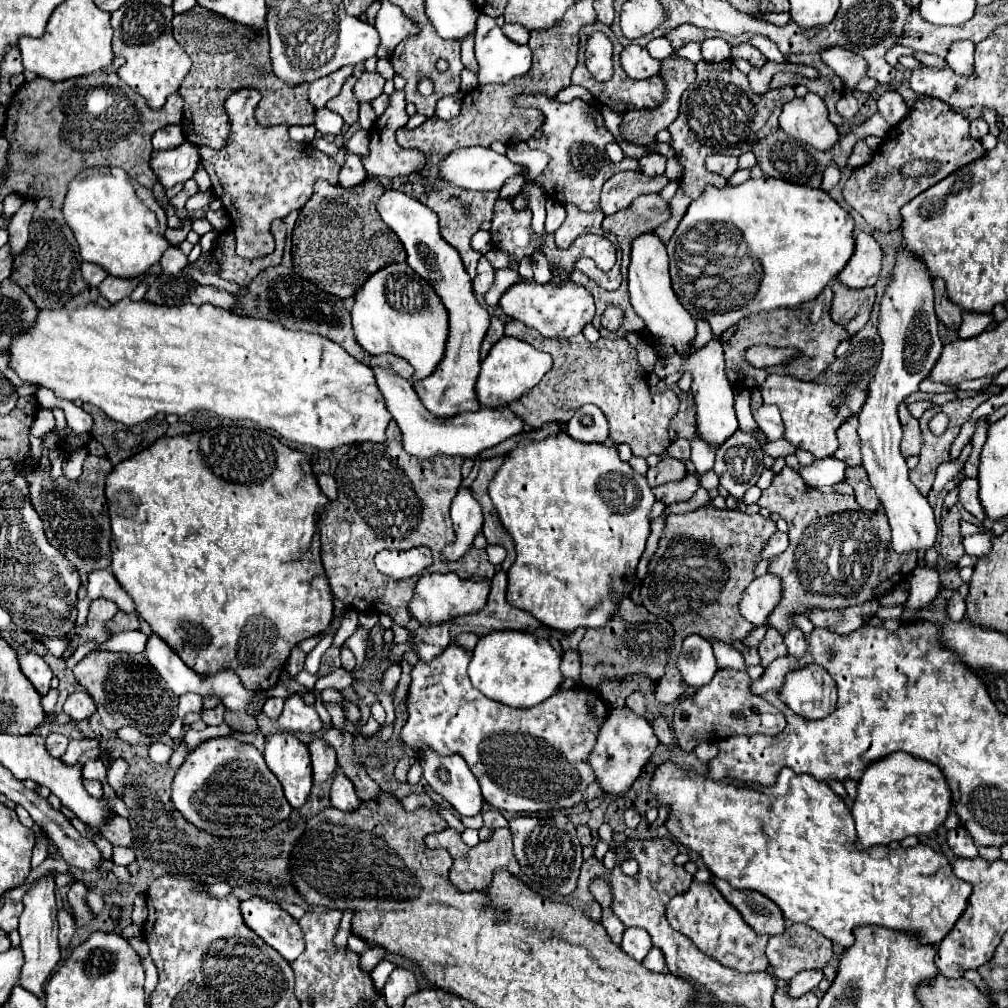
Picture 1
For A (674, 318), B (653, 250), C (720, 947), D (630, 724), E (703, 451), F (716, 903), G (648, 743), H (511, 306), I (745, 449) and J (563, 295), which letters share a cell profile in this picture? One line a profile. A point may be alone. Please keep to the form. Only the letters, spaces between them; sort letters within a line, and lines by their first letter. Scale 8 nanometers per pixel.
A B
C F
D G
E
H J
I

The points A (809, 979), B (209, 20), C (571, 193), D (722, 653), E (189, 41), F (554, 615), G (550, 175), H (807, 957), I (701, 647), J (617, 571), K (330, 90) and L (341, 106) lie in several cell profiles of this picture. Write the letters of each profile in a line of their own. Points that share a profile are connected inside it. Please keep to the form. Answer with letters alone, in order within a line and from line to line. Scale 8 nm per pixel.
A
B E
C G
D
F J
H
I
K
L

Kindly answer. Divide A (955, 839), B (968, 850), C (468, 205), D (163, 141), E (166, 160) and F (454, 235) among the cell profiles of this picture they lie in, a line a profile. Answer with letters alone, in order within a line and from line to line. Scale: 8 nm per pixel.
A B
C F
D
E

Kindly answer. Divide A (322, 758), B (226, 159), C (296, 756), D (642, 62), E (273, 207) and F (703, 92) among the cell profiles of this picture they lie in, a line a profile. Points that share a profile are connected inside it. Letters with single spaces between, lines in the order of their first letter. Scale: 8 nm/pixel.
A
B E
C
D
F

